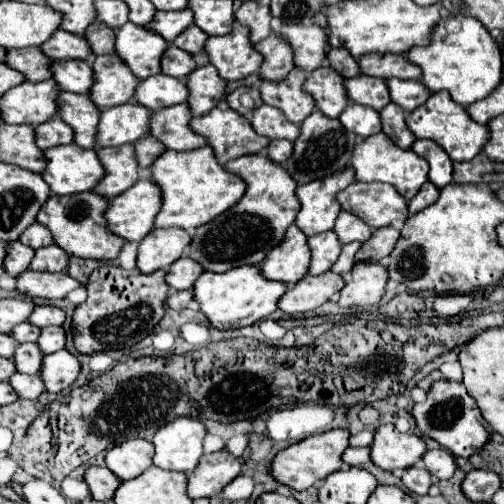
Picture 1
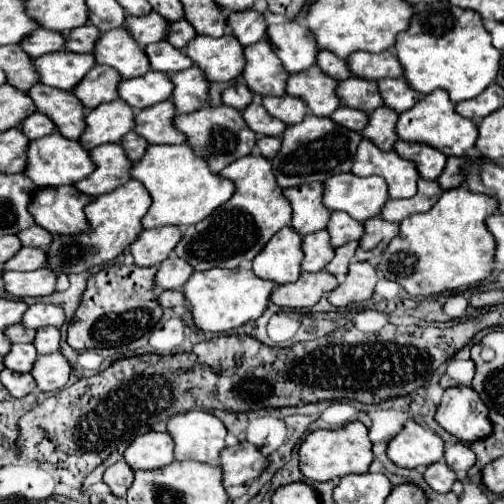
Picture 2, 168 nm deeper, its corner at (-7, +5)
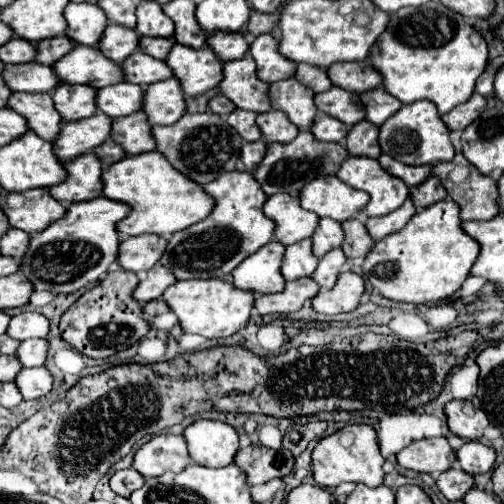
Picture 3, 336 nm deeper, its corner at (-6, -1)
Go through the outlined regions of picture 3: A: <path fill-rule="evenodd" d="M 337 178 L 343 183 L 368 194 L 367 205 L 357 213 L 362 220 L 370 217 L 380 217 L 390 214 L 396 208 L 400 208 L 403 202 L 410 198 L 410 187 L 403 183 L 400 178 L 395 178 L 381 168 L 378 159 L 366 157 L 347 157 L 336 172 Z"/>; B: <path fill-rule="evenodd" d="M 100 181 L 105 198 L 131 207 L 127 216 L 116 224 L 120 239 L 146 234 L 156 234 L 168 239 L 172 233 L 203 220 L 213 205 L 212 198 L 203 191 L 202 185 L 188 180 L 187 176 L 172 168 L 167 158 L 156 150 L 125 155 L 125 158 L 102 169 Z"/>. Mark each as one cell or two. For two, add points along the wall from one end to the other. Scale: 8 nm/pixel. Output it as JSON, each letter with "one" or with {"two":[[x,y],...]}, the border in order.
{"A":"one","B":"one"}

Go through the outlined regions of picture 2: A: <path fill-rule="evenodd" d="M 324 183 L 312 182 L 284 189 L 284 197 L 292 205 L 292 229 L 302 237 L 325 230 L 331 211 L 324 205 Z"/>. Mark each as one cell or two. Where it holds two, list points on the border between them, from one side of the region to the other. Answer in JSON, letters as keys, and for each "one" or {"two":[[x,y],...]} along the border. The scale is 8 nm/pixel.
{"A":"one"}

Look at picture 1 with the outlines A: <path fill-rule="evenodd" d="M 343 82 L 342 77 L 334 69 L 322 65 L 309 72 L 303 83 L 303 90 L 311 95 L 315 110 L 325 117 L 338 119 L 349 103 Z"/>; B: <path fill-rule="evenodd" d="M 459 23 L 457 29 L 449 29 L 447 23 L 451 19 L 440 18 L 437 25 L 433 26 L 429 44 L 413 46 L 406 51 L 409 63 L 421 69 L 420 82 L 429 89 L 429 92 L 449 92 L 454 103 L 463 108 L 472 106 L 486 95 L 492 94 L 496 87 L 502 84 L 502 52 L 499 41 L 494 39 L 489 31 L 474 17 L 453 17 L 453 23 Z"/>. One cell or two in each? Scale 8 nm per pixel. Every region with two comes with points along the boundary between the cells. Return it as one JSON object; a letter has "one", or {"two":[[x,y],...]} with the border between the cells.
{"A":"one","B":"one"}

